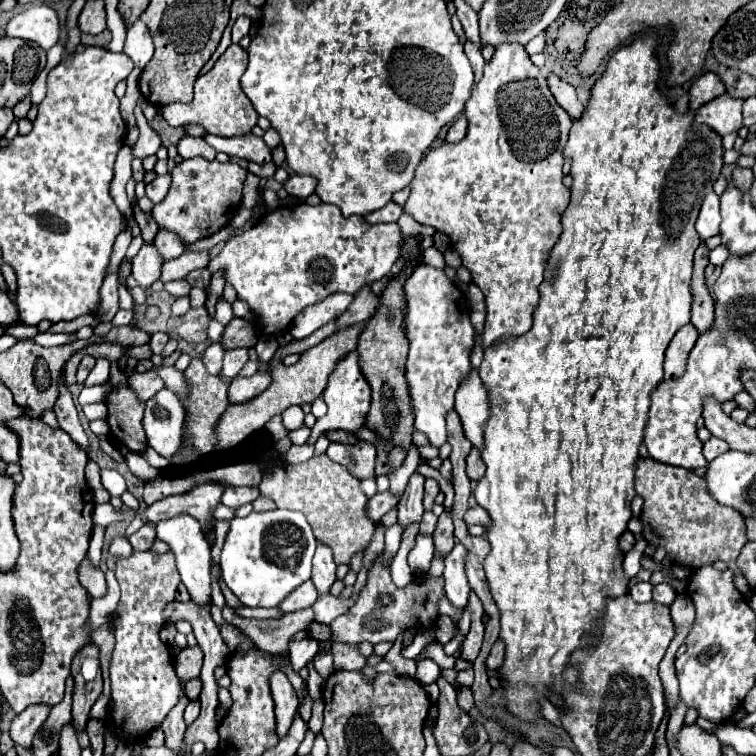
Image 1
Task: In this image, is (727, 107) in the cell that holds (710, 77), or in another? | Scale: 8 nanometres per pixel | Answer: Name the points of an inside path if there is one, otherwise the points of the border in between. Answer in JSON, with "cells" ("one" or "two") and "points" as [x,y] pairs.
{"cells":"two","points":[[695,111],[698,110],[698,108],[704,106],[704,104],[710,102],[710,100],[718,98],[718,96],[721,96],[722,94],[726,93]]}

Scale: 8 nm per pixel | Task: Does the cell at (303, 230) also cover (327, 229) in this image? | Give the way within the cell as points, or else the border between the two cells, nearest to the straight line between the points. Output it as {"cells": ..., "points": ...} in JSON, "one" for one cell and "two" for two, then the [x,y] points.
{"cells":"one","points":[[315,230]]}

